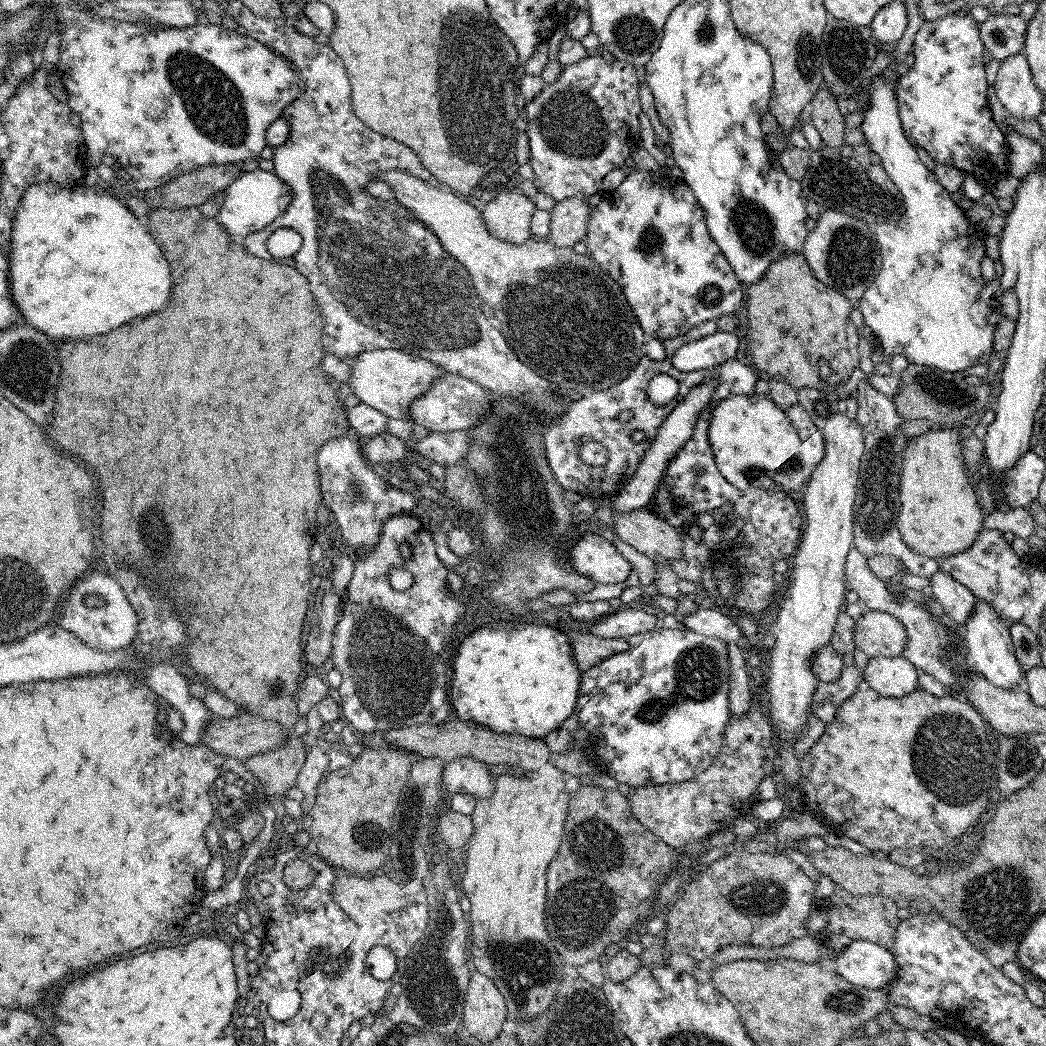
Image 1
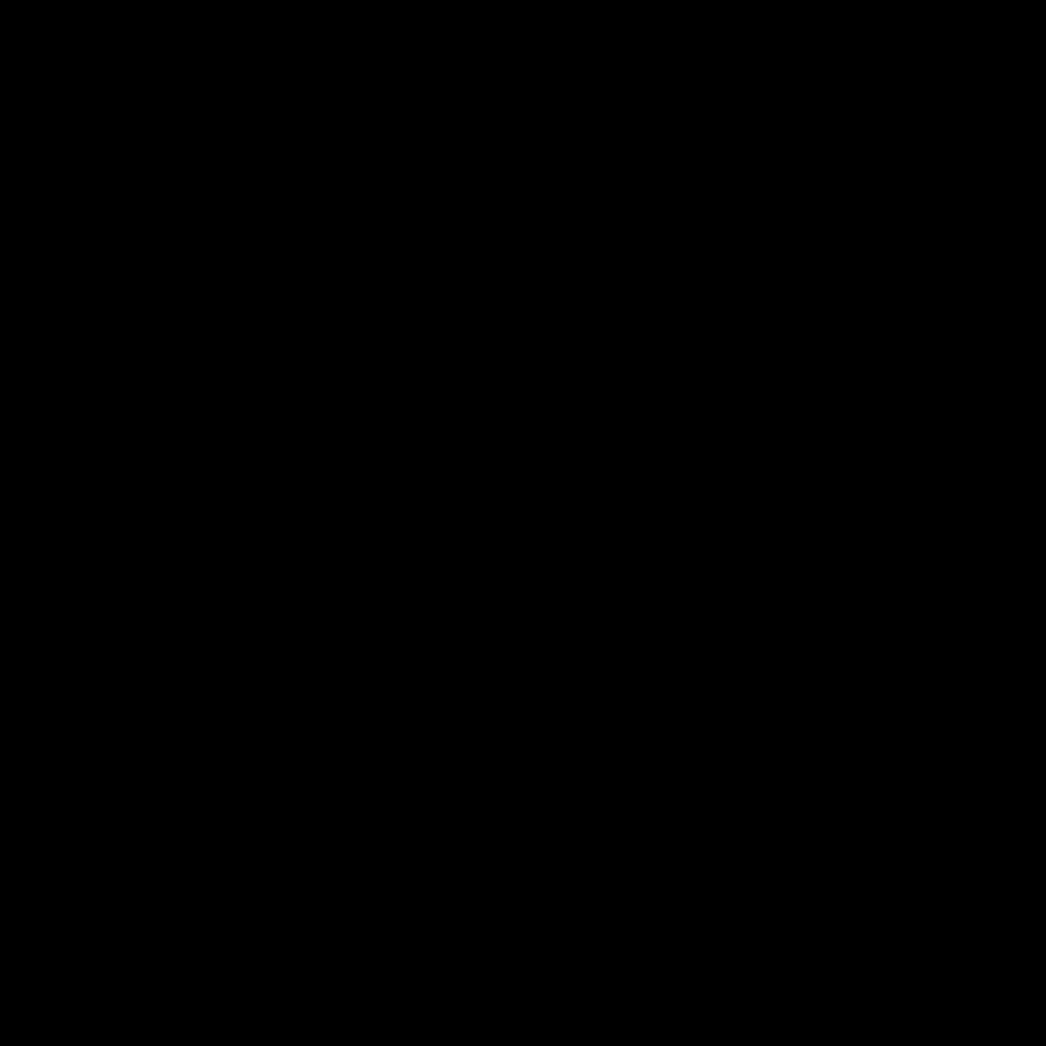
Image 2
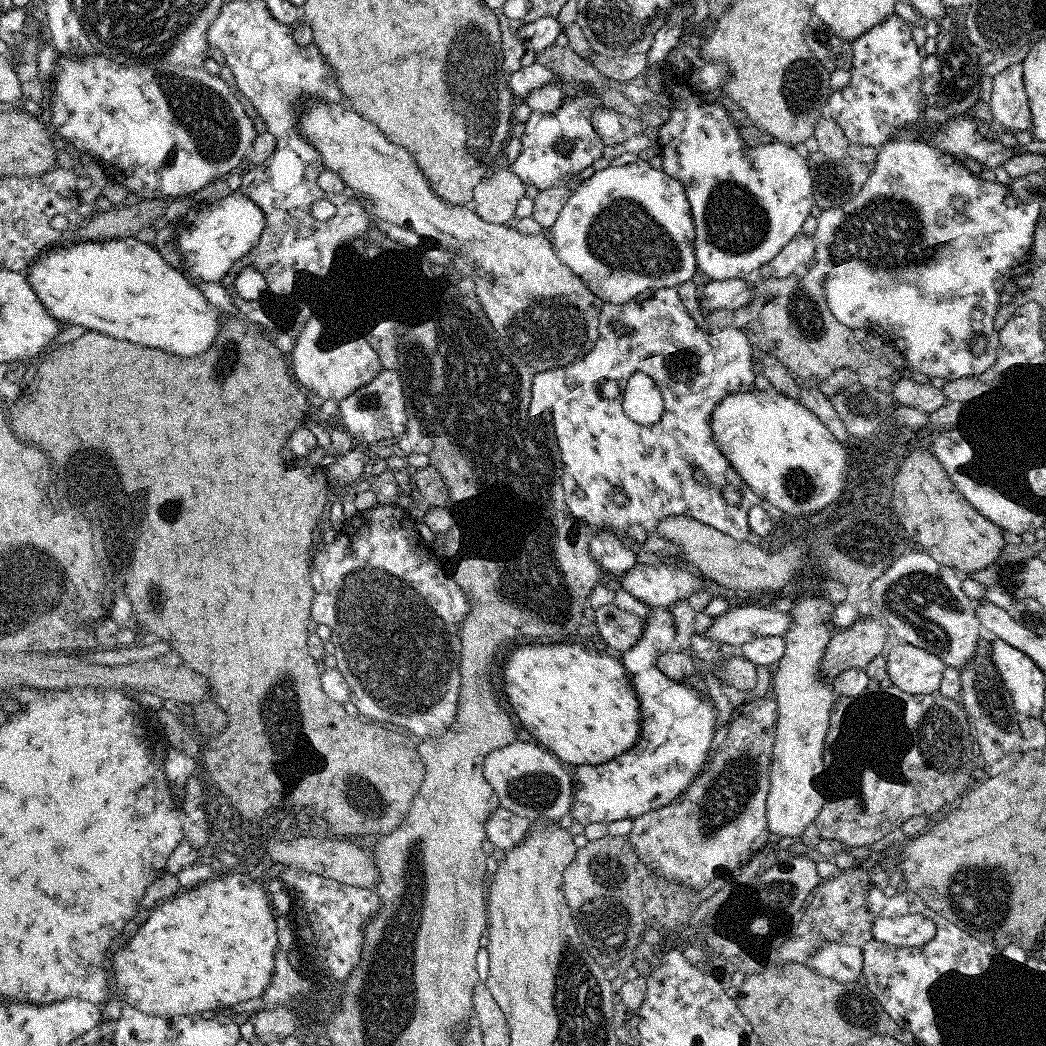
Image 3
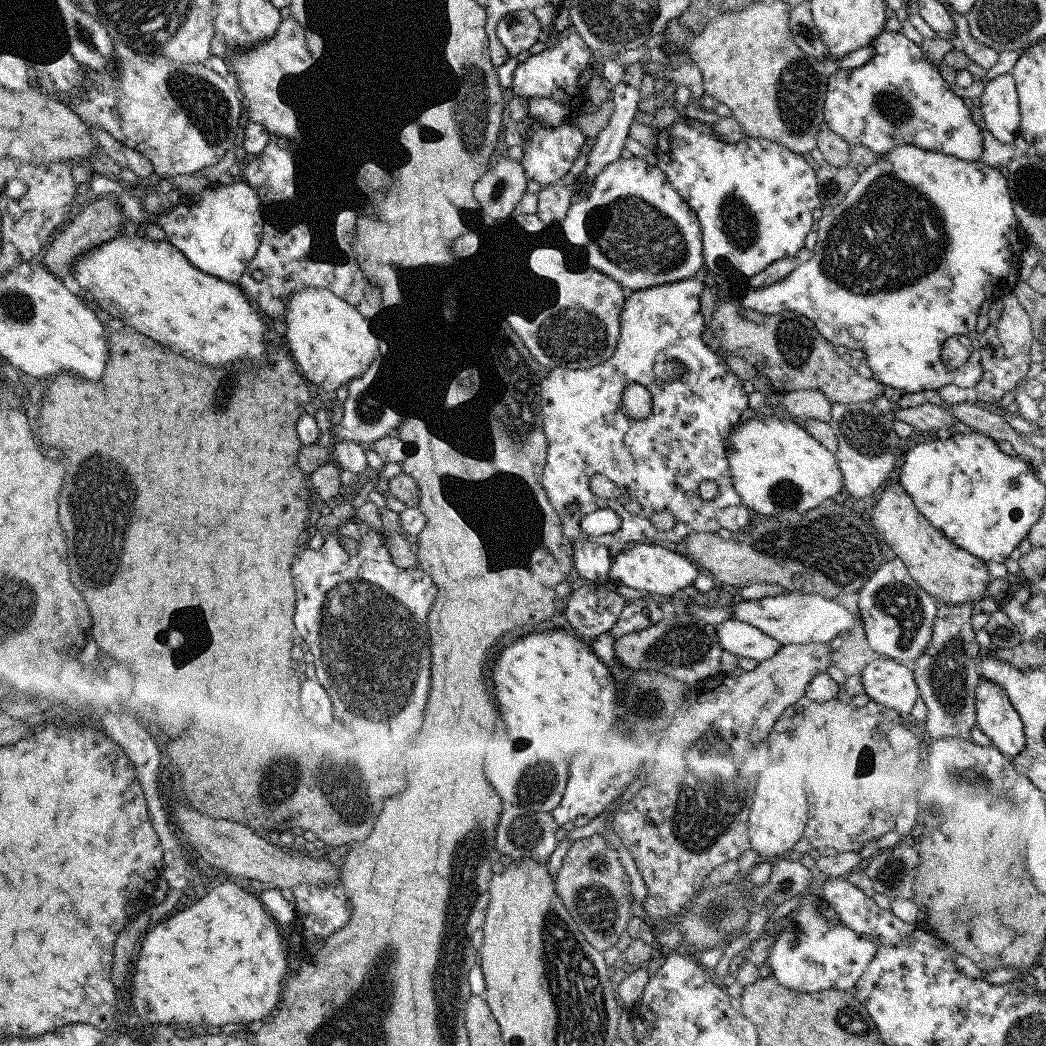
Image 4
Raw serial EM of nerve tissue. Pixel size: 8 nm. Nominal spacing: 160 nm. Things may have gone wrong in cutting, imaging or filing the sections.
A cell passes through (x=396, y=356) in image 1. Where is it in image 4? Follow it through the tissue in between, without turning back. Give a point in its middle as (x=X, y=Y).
(x=335, y=345)

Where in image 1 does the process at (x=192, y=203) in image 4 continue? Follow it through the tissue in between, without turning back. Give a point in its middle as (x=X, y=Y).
(x=260, y=197)

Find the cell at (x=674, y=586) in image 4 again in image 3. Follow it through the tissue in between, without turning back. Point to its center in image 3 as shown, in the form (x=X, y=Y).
(x=662, y=587)

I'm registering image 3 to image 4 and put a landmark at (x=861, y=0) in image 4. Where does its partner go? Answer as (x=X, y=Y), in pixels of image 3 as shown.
(x=862, y=4)

